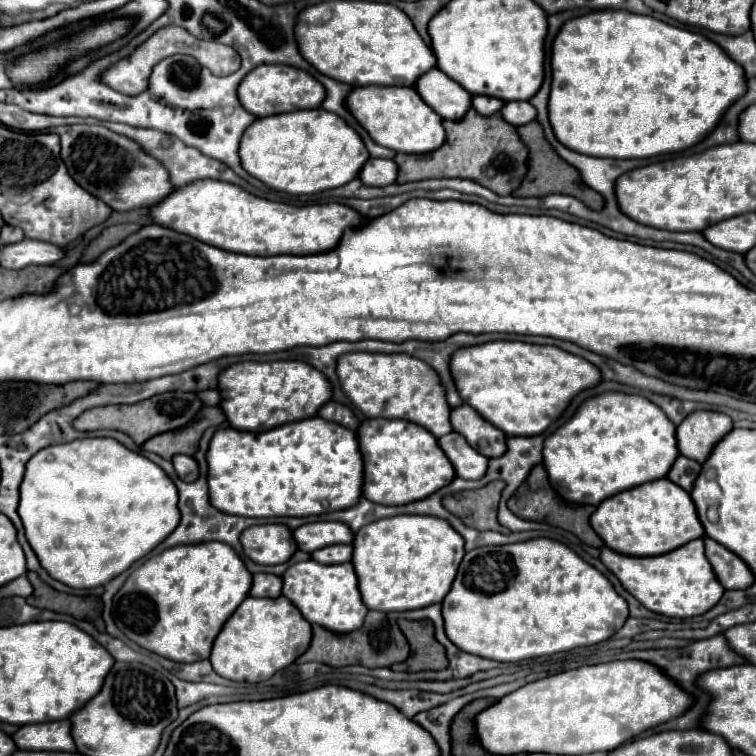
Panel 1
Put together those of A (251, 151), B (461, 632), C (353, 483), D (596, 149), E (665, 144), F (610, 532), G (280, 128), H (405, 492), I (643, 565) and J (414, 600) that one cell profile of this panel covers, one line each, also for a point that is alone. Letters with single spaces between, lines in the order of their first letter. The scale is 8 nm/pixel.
A G
B
C
D E
F
H
I
J

